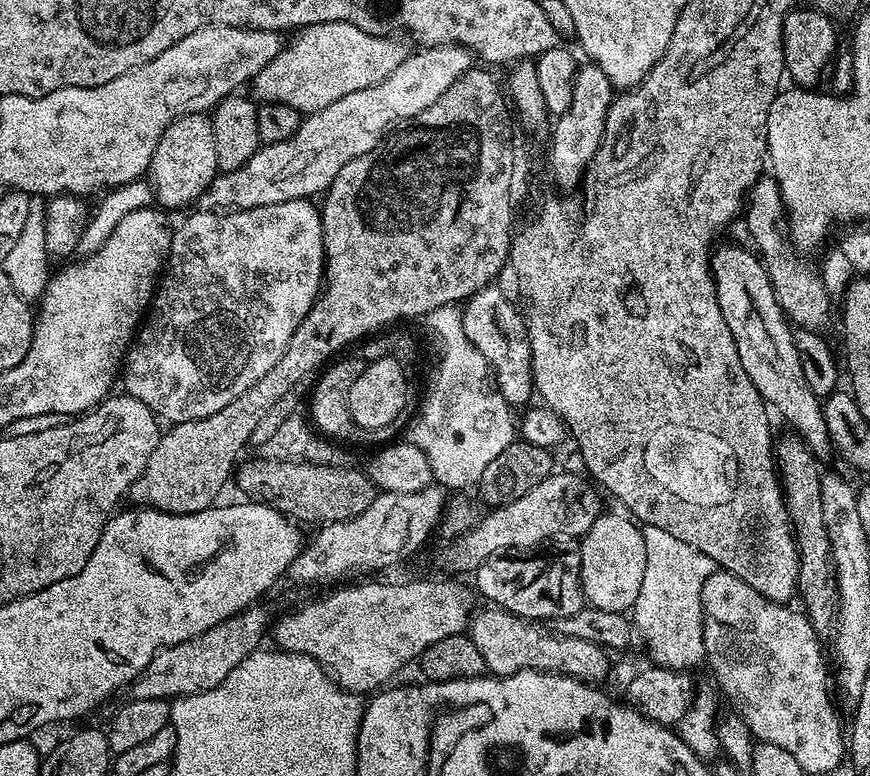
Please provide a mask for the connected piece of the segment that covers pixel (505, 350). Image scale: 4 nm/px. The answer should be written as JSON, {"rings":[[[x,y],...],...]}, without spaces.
{"rings":[[[487,286],[468,297],[462,311],[466,338],[474,342],[474,346],[494,369],[494,380],[499,392],[504,395],[504,401],[510,406],[527,405],[527,400],[534,396],[534,381],[528,328],[524,324],[521,309],[517,305],[515,308],[496,286]]]}

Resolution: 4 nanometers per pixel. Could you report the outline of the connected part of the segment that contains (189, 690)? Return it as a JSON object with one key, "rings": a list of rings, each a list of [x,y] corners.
{"rings":[[[260,607],[246,608],[186,642],[161,648],[132,681],[131,699],[162,698],[171,702],[182,696],[214,690],[214,686],[221,684],[234,666],[238,666],[251,652],[257,651],[259,644],[256,643],[263,638],[267,628],[269,631],[268,612]]]}

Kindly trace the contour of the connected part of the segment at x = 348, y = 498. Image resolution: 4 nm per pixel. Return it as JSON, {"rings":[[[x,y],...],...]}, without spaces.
{"rings":[[[245,459],[235,469],[234,484],[236,480],[237,486],[248,495],[245,497],[249,501],[270,506],[296,522],[305,520],[311,526],[323,526],[349,520],[369,508],[378,495],[378,489],[367,471],[356,466],[334,469],[301,462],[299,459],[255,459]]]}

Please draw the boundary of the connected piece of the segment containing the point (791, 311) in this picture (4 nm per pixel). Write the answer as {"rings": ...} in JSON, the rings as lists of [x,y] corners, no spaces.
{"rings":[[[771,174],[761,175],[748,192],[744,207],[744,219],[748,232],[756,244],[755,249],[761,257],[771,286],[778,298],[784,315],[795,326],[812,332],[821,331],[830,320],[830,303],[832,298],[823,286],[819,271],[814,269],[798,255],[787,233],[786,213],[780,187],[776,177]]]}

